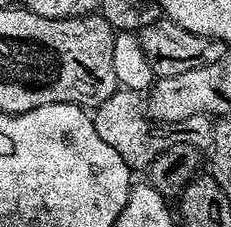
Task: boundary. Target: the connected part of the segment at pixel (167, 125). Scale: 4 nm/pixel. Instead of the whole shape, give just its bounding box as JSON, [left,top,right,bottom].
[94,100,213,168]

